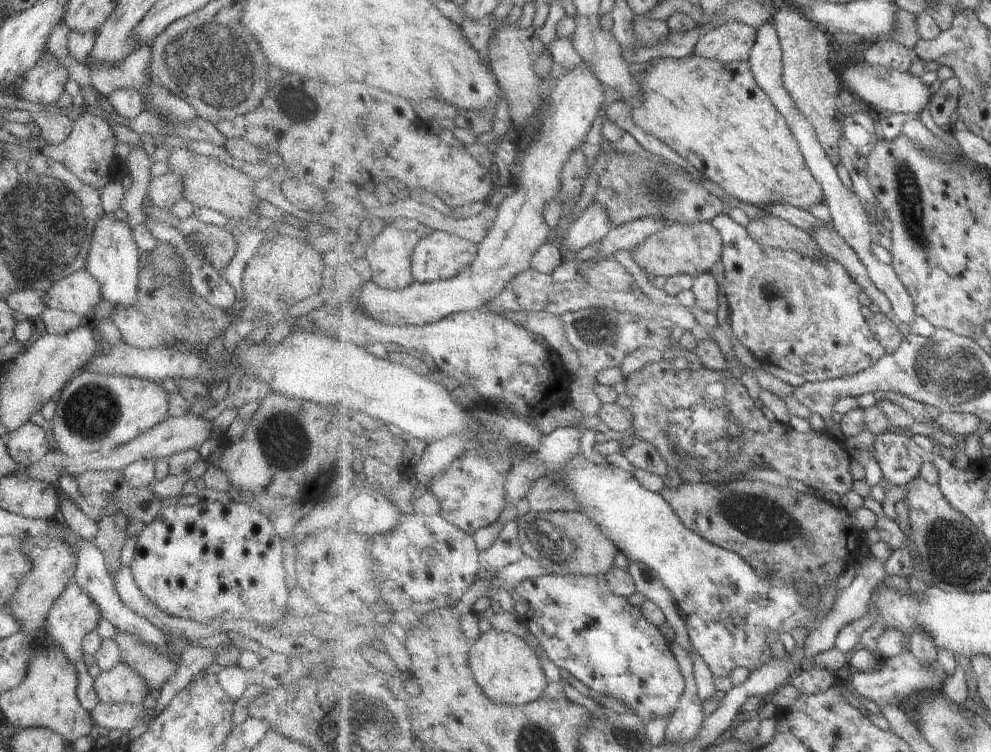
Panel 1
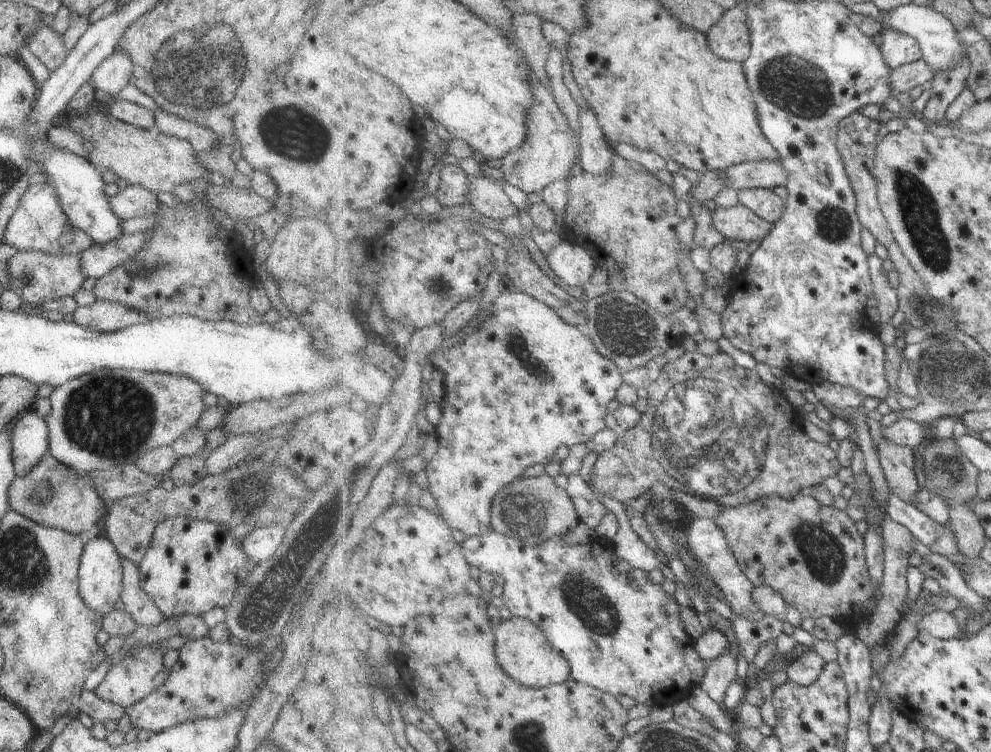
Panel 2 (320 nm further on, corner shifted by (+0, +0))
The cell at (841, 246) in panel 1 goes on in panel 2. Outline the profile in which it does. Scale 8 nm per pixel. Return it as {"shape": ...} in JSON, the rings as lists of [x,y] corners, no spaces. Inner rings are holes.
{"shape":[[[773,189],[744,190],[739,192],[739,201],[775,226],[782,222],[788,206],[787,200],[780,198]]]}

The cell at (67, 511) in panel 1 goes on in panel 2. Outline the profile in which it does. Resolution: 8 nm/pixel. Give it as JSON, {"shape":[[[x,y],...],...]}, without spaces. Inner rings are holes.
{"shape":[[[120,558],[122,566],[122,587],[120,594],[122,602],[126,606],[125,612],[128,612],[138,627],[157,626],[166,618],[162,612],[154,606],[152,598],[144,592],[140,586],[139,566],[134,564],[132,560]]]}

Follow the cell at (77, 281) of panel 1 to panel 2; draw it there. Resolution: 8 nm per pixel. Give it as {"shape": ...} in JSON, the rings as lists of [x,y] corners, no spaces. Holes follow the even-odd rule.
{"shape":[[[26,250],[26,252],[18,252],[10,258],[10,286],[9,290],[16,294],[24,302],[30,304],[44,305],[48,302],[58,300],[63,297],[73,297],[74,294],[82,287],[87,277],[82,272],[82,258],[76,254],[72,256],[54,256],[40,252],[40,250]]]}

